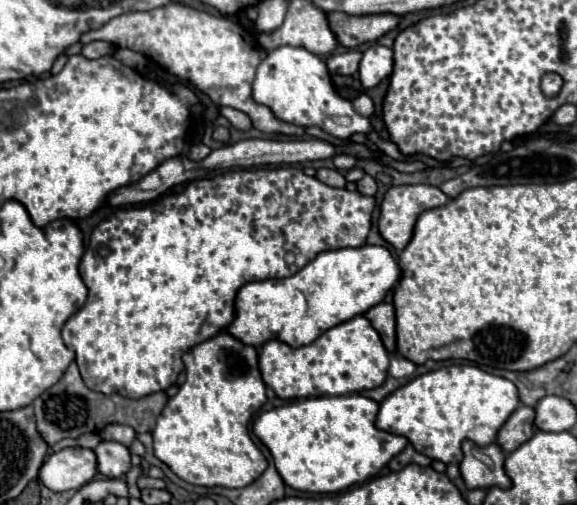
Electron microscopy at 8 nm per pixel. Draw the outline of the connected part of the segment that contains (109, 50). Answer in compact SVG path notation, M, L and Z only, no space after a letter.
M92 41L92 43L82 47L82 55L88 57L88 59L98 59L98 57L112 55L112 53L114 53L114 47L106 41Z

